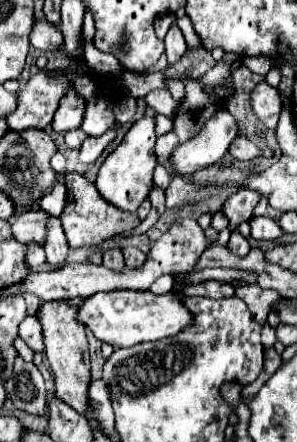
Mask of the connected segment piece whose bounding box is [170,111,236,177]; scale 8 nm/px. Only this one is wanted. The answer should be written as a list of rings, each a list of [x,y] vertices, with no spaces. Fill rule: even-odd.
[[[220,111],[210,119],[198,135],[188,139],[186,143],[178,145],[172,155],[170,163],[174,175],[192,177],[198,169],[218,163],[226,153],[230,143],[236,137],[236,123],[228,111]]]

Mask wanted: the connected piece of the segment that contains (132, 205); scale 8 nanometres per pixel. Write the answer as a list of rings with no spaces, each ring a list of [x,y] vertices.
[[[142,117],[138,119],[122,143],[104,159],[98,175],[96,175],[96,189],[102,195],[104,201],[110,205],[118,207],[120,211],[126,213],[136,213],[142,201],[148,197],[148,191],[152,189],[152,171],[156,167],[156,155],[154,155],[154,143],[156,143],[156,133],[154,133],[154,117]]]

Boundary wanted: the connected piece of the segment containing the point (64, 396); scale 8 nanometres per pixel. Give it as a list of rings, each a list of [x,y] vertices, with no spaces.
[[[48,301],[40,305],[36,317],[42,325],[42,335],[46,345],[44,353],[56,377],[58,399],[74,407],[78,413],[90,415],[90,405],[86,405],[86,387],[90,385],[90,355],[88,355],[88,341],[84,327],[82,323],[78,323],[78,309],[68,301]]]

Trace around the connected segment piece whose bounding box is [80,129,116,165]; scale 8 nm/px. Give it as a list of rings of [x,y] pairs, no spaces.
[[[110,129],[110,131],[106,131],[100,137],[88,137],[82,143],[82,147],[80,147],[80,161],[86,163],[86,165],[88,163],[94,163],[102,155],[102,151],[106,149],[106,145],[110,141],[114,141],[114,137],[116,137],[116,129]]]

